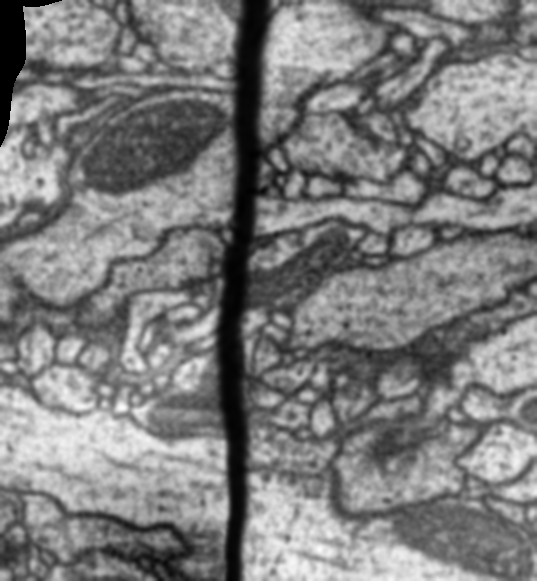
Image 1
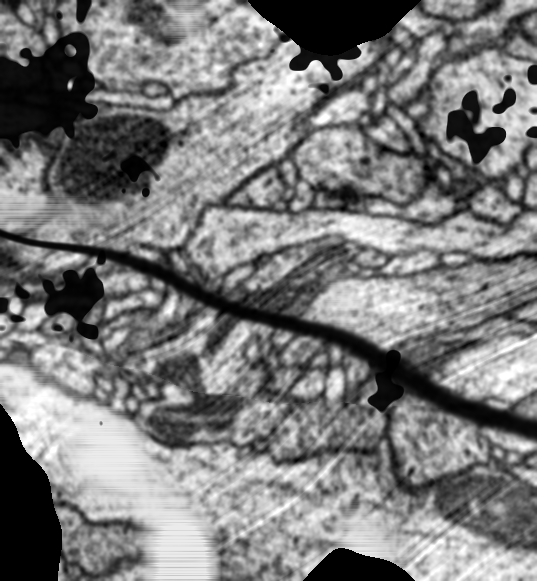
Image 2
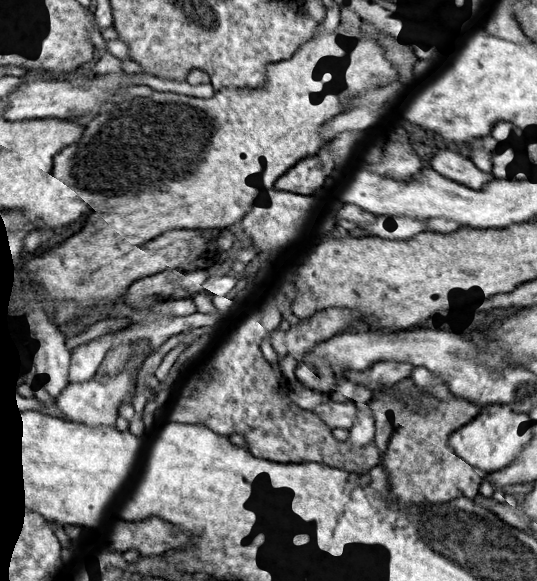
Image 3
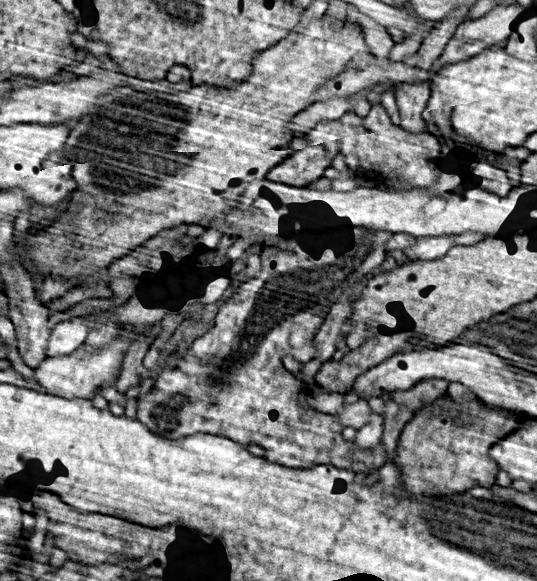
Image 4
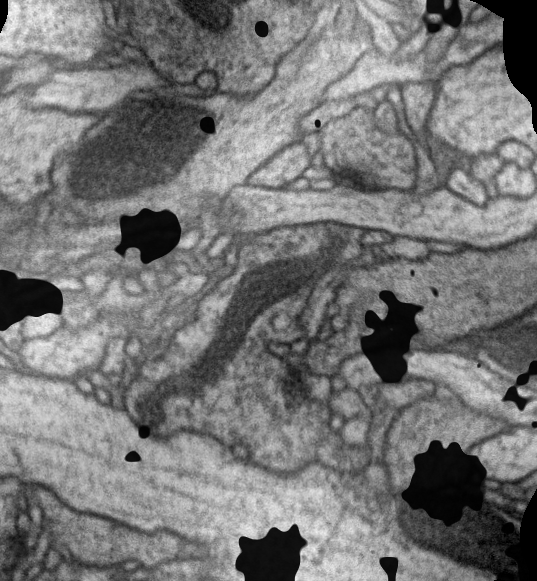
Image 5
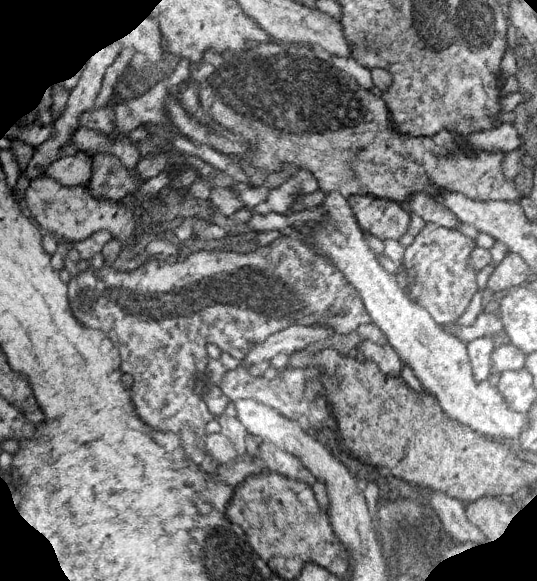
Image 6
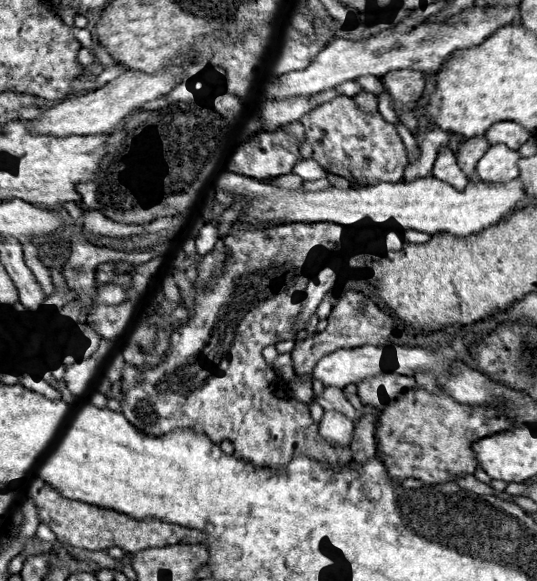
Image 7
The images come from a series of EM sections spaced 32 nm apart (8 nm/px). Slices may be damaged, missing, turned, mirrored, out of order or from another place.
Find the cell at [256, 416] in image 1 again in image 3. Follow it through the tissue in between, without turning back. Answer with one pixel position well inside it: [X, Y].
[337, 415]

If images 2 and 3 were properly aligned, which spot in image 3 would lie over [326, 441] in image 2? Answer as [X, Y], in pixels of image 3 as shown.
[312, 457]

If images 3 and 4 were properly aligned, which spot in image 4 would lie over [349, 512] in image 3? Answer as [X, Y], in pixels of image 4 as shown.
[354, 514]

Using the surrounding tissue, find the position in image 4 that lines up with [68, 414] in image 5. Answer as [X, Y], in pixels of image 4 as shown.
[80, 430]

